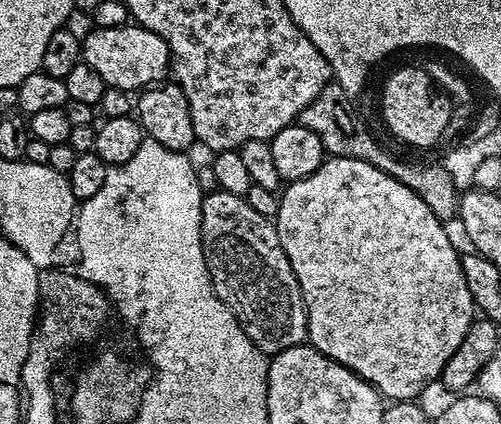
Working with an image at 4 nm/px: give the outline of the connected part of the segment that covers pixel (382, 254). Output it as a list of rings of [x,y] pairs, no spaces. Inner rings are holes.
[[[329,156],[320,164],[318,171],[314,171],[306,179],[291,182],[283,190],[274,224],[278,239],[282,243],[282,251],[286,251],[286,259],[290,259],[290,267],[294,267],[294,275],[300,284],[302,299],[308,312],[310,344],[322,351],[322,355],[342,363],[350,371],[366,379],[385,399],[411,401],[419,398],[419,393],[431,381],[435,382],[439,378],[442,367],[446,367],[446,359],[454,355],[458,343],[462,343],[466,331],[470,331],[470,323],[474,320],[472,292],[470,287],[466,287],[466,279],[462,275],[461,254],[456,253],[455,247],[452,246],[452,241],[444,230],[447,229],[445,222],[440,221],[438,215],[434,215],[434,211],[430,211],[430,207],[426,207],[426,203],[422,203],[422,199],[418,199],[414,191],[410,191],[410,187],[398,183],[398,179],[386,175],[378,167],[362,159]]]

